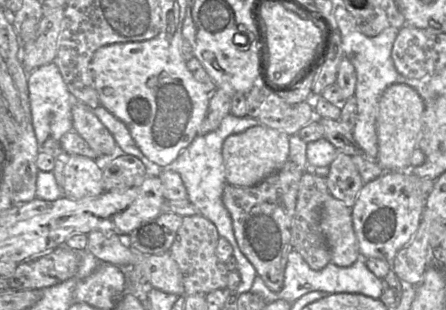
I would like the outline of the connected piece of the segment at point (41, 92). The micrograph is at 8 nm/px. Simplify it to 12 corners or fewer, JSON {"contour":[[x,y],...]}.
{"contour":[[53,62],[28,74],[38,144],[73,130],[76,100]]}

